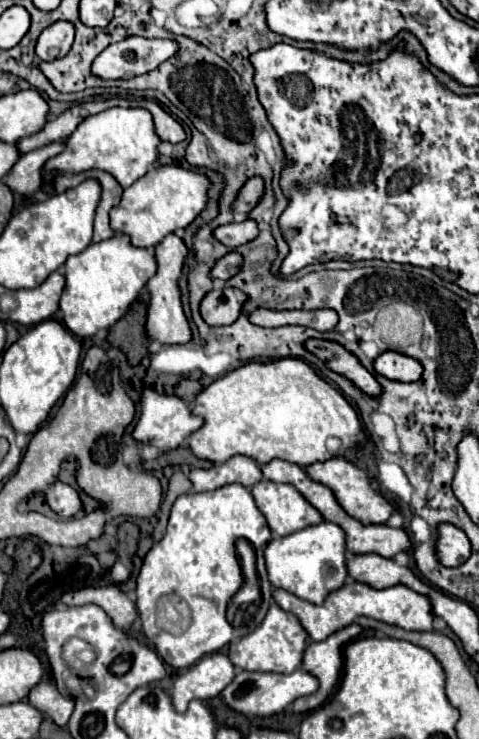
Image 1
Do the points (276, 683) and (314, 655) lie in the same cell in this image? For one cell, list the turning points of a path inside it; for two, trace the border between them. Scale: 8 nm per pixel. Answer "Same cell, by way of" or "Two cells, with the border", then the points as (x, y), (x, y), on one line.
Two cells, with the border (290, 708), (297, 698), (310, 696), (318, 690), (317, 679), (314, 675), (307, 674), (307, 671), (301, 667)

